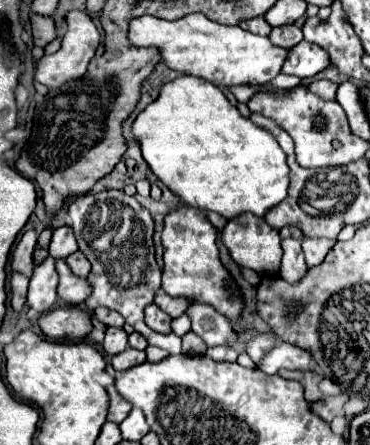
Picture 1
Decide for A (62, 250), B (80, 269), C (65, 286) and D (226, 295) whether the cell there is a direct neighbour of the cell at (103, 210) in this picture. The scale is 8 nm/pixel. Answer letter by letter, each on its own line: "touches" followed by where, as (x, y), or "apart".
A: touches (74, 236)
B: touches (86, 259)
C: touches (91, 289)
D: touches (161, 278)

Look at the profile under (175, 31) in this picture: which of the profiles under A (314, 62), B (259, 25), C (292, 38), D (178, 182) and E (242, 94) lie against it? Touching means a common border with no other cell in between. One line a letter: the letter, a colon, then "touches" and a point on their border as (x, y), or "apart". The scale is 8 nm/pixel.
A: touches (284, 61)
B: touches (252, 32)
C: touches (276, 44)
D: touches (202, 78)
E: touches (242, 83)

